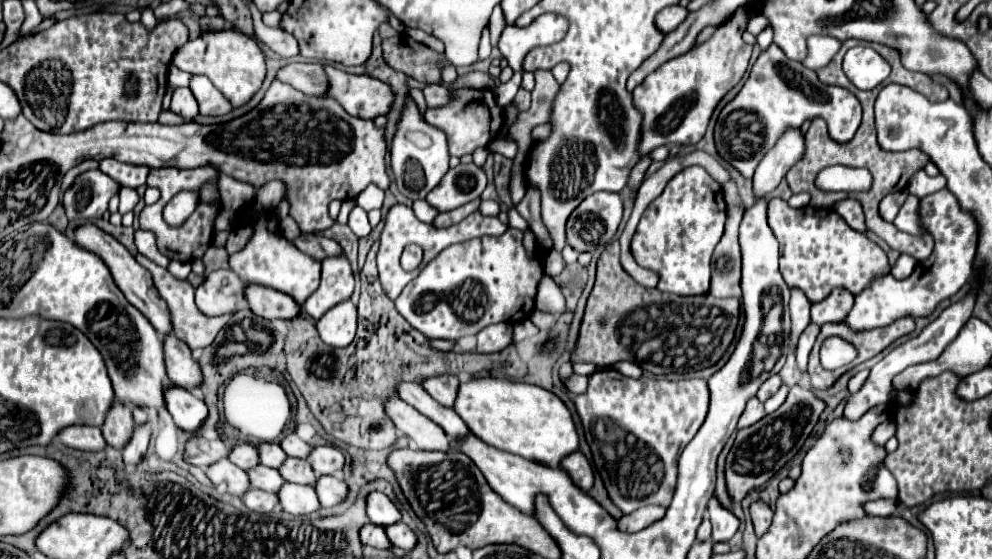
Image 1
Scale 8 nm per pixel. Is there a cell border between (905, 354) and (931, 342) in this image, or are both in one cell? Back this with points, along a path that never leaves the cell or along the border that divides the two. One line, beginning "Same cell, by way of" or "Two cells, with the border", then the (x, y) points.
Same cell, by way of (930, 345)

